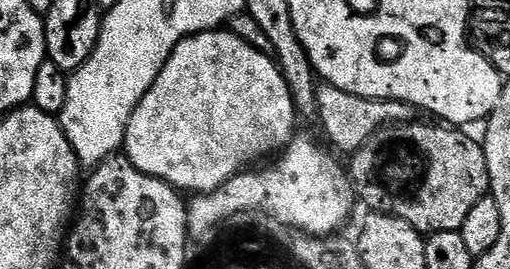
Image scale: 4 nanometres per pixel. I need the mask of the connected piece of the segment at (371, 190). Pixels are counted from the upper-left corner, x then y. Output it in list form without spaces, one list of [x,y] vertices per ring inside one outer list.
[[[442,123],[422,124],[396,125],[373,133],[364,147],[349,154],[350,183],[354,187],[355,198],[361,204],[363,201],[370,213],[404,219],[404,223],[416,227],[416,231],[423,235],[444,231],[457,233],[461,230],[464,218],[472,212],[472,207],[476,207],[476,203],[480,203],[480,199],[484,199],[490,192],[486,151],[481,140],[473,141],[457,128]]]

